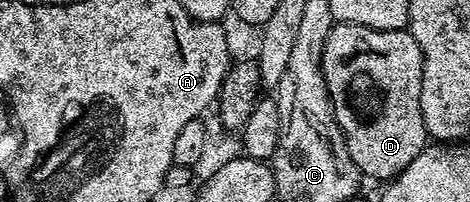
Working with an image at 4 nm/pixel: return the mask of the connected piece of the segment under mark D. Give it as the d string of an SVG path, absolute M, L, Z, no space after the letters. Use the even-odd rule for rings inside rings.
M335 24L334 30L328 35L322 70L326 86L330 92L330 101L334 104L334 118L342 128L342 134L348 147L348 155L352 155L352 163L362 172L363 178L375 177L381 183L389 182L420 155L428 144L428 134L424 127L424 115L420 107L420 87L422 86L422 52L420 43L406 29L396 31L380 31L372 27L359 25ZM375 89L382 100L378 114L371 121L362 125L362 112L370 113L374 109L374 97L370 92Z

